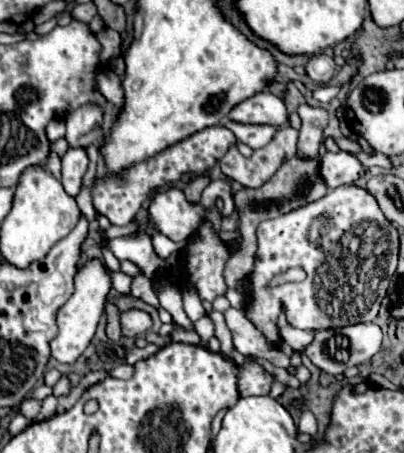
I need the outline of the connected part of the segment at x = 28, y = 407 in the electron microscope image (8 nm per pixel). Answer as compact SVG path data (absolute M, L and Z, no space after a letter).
M26 398L20 404L20 412L24 414L28 420L32 421L40 412L42 407L42 401L33 399L33 398Z

